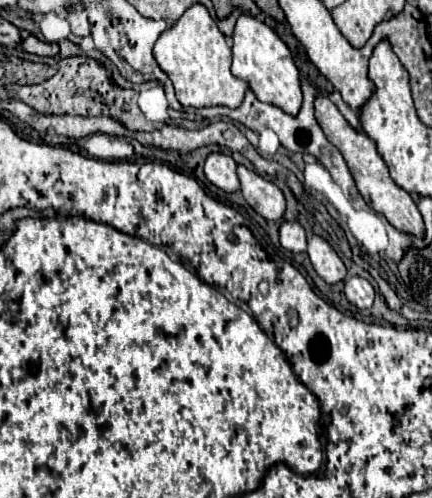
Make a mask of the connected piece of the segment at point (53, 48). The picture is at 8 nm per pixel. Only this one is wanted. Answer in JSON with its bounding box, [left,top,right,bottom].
[21,35,59,57]

